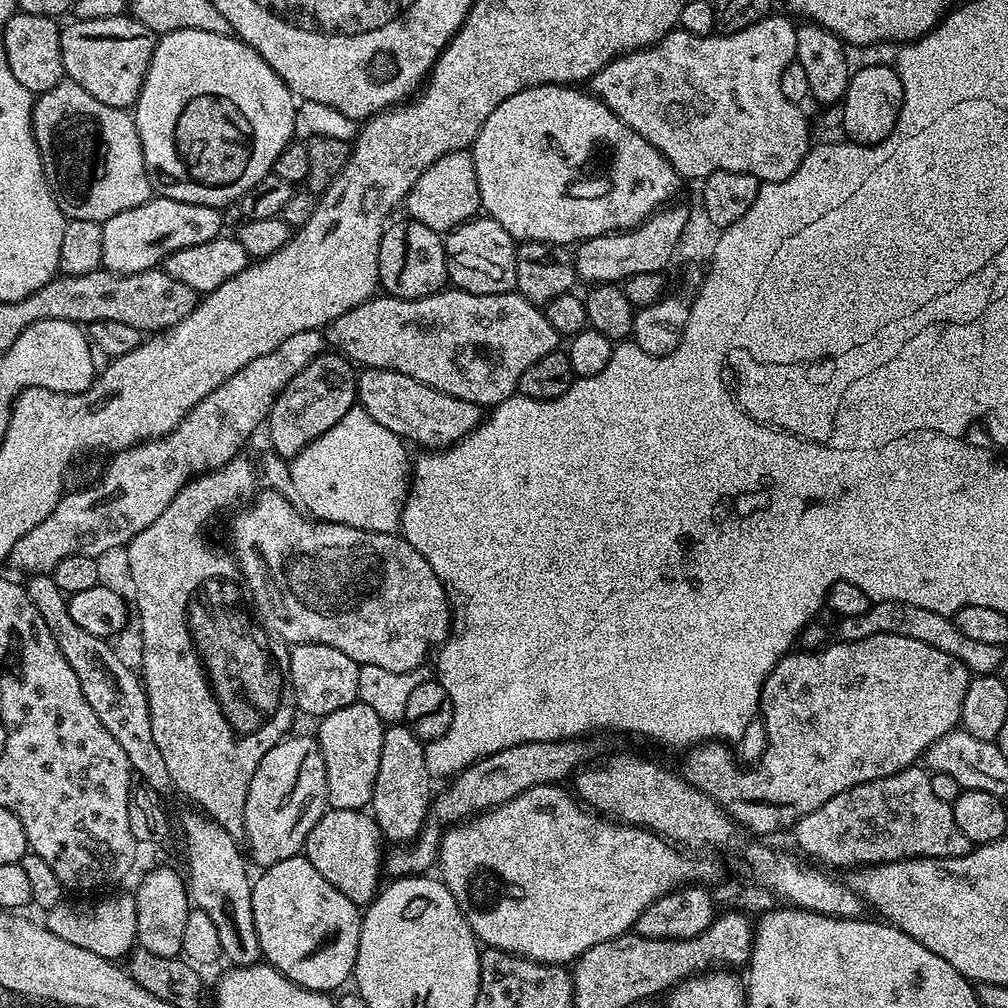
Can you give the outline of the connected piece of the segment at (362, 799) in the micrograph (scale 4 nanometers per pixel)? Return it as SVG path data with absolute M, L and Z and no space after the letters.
M357 702L334 710L319 721L320 729L314 732L320 742L322 758L326 762L326 790L328 791L328 808L342 810L367 809L374 794L374 778L378 778L378 758L382 758L382 734L386 724L370 706Z

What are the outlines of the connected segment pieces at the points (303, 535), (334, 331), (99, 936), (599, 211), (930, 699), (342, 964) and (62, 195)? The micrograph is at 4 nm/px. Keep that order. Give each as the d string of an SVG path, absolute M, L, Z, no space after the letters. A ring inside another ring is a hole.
M264 490L233 515L237 515L232 520L234 556L242 569L251 603L256 603L254 612L259 623L285 645L334 646L334 650L342 650L346 658L354 658L359 665L409 672L425 663L433 649L449 639L448 623L454 620L453 613L448 613L449 595L426 558L400 534L313 522L292 503L281 492Z
M448 286L432 296L413 300L377 294L365 304L354 306L354 310L334 318L334 322L327 324L323 331L315 328L293 334L291 338L286 338L286 342L278 342L270 354L262 354L262 358L254 358L254 362L242 366L238 374L230 374L230 378L226 378L218 390L206 394L206 398L202 398L202 402L198 402L198 406L186 414L183 422L170 435L161 436L159 440L145 440L133 448L115 453L97 484L80 488L77 492L65 491L48 517L38 522L34 530L18 538L12 547L10 564L21 568L25 574L51 574L62 558L70 558L74 554L100 558L103 552L111 548L123 549L139 532L146 530L146 526L150 526L150 522L154 522L154 518L158 518L166 506L170 506L174 494L178 494L178 490L182 490L182 486L193 476L212 472L241 455L243 448L240 447L255 434L259 424L261 427L267 421L284 387L325 351L324 340L331 351L353 365L394 370L442 394L450 394L481 406L495 406L513 395L520 387L522 374L526 374L526 370L530 370L538 358L546 358L546 354L557 351L562 344L562 337L554 330L554 326L550 326L544 308L531 304L515 290L502 294L474 294Z
M135 895L108 896L105 900L88 899L92 898L80 898L75 904L68 898L58 906L47 909L46 927L58 934L58 938L66 938L66 942L74 942L74 946L82 946L82 950L91 950L107 960L119 961L127 957L137 943Z
M539 84L506 98L506 102L502 102L502 106L498 106L498 110L494 110L490 118L486 118L482 130L478 130L476 140L471 146L474 170L478 174L480 207L492 219L498 221L502 230L509 232L517 242L533 240L561 246L576 246L590 238L610 236L614 232L627 232L629 228L637 228L651 213L665 207L673 199L671 196L679 190L680 184L682 185L681 177L677 176L674 166L670 166L668 159L657 148L650 146L650 142L646 142L642 134L630 130L630 126L626 126L626 122L617 118L600 101L599 96L588 90L579 92L580 90L579 87L563 84Z
M874 634L870 638L835 643L817 647L815 650L800 650L804 652L793 650L787 656L780 657L780 661L776 663L776 672L780 674L773 674L766 678L760 695L762 721L767 732L765 752L761 754L760 760L754 766L742 770L746 772L736 772L738 764L734 759L733 749L724 742L698 744L685 755L689 756L685 758L684 769L682 769L684 779L707 794L715 804L719 804L724 809L724 813L731 816L741 829L749 828L752 832L780 832L783 828L791 829L799 820L806 818L806 814L830 802L830 798L859 784L874 782L878 778L886 778L890 774L900 772L903 768L913 767L936 740L960 724L962 698L966 698L966 686L970 673L966 665L958 662L958 658L950 658L950 654L942 654L942 650L934 650L934 646L926 646L926 642L918 642L914 638L902 638L898 634ZM782 672L792 672L792 677L780 676Z
M301 854L291 856L277 864L269 864L260 877L252 880L252 909L254 910L254 930L258 930L260 955L286 978L298 986L315 992L335 993L353 979L360 937L361 909L346 894L334 890L318 870Z
M65 78L58 86L35 97L32 105L32 133L52 196L58 202L60 213L68 220L103 224L114 218L114 214L122 214L122 210L134 210L134 206L142 206L153 199L154 189L152 181L148 179L142 142L138 138L136 121L129 109L106 106L106 102L98 102L94 94L82 90L82 86Z

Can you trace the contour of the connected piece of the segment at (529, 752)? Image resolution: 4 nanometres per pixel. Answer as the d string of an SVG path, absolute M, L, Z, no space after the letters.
M577 738L575 740L551 740L550 742L522 742L518 746L506 746L506 750L498 750L486 758L474 761L468 768L464 768L460 772L457 772L455 776L451 777L445 783L448 785L441 792L439 789L435 793L432 807L428 809L428 818L424 821L424 828L420 831L420 835L407 846L393 847L391 849L393 852L389 856L387 853L383 857L383 871L387 875L389 872L389 877L392 878L427 873L431 869L428 867L431 864L433 867L437 863L440 854L440 838L447 829L467 821L471 817L478 816L480 813L488 811L489 808L496 808L499 804L510 802L514 798L518 798L518 794L522 794L534 786L560 784L564 782L564 779L568 775L569 779L573 775L574 770L579 769L589 759L589 757L587 758L588 742L584 738Z

